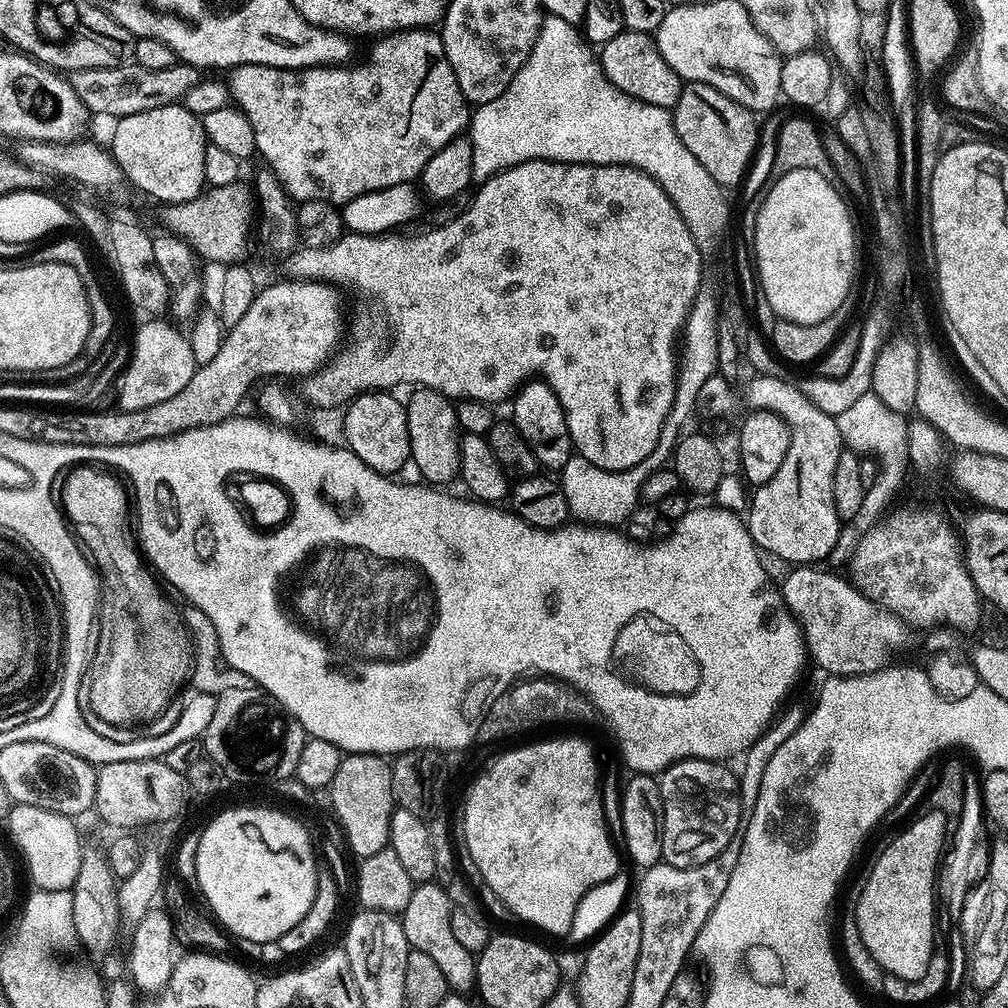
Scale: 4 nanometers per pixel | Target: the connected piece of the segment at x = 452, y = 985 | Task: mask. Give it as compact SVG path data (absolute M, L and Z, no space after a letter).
M435 882L417 884L410 894L410 902L406 902L406 906L403 912L399 913L398 919L402 930L406 934L409 949L414 952L430 954L430 958L434 958L434 962L438 962L438 970L442 970L442 974L446 974L449 989L453 993L460 994L465 991L463 988L471 989L475 985L476 956L470 950L466 950L466 946L461 946L458 938L454 938L454 932L450 930L450 918L454 911L454 903L452 904L452 900L448 895L449 893L440 888Z

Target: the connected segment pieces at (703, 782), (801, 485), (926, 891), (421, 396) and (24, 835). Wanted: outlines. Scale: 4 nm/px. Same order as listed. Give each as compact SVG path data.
M680 760L676 764L659 773L658 783L660 786L660 797L662 798L662 806L664 807L664 824L660 827L660 841L662 842L662 860L663 863L670 866L698 866L702 862L710 862L710 858L714 858L714 854L721 852L730 842L730 838L738 835L742 828L742 816L740 820L740 784L736 781L736 776L730 769L724 768L723 763L715 760Z
M756 374L744 384L746 385L749 383L744 388L744 400L749 404L747 406L749 409L778 414L786 422L786 426L790 426L790 450L786 450L786 459L783 460L782 466L778 466L778 474L774 474L774 478L770 478L770 482L759 485L759 487L751 493L750 503L747 505L746 509L746 523L748 525L748 533L751 534L753 542L755 542L757 549L759 549L761 553L767 554L767 552L769 552L770 555L777 556L780 560L785 560L788 566L816 566L821 562L827 561L828 555L834 550L835 543L838 542L838 536L842 525L838 510L834 506L834 466L838 463L838 458L842 451L842 439L839 428L836 425L836 417L823 413L817 406L814 406L809 398L806 398L806 394L802 392L800 387L795 383L791 384L790 381L791 379L788 378L780 379L778 377L766 377Z
M928 810L905 832L900 832L884 848L884 853L872 864L868 881L856 900L854 915L858 934L872 955L875 967L881 973L903 980L917 980L926 974L934 946L936 894L938 898L938 869L942 864L940 851L944 835L950 832L946 814Z
M417 387L416 392L409 400L406 400L406 422L410 430L410 450L412 451L410 460L420 471L419 479L432 486L448 486L460 475L460 438L461 431L456 423L456 404L449 397L441 392L436 392L432 388Z
M13 803L6 817L8 832L24 855L28 876L35 887L42 891L66 891L72 889L78 878L78 866L82 866L84 848L80 844L77 821L54 810L42 810L42 806L26 806Z

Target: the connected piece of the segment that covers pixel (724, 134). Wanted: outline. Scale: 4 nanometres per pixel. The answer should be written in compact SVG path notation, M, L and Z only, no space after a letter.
M688 82L684 84L678 102L671 108L674 130L682 138L682 146L706 166L706 174L714 178L720 187L731 190L748 175L749 167L756 155L758 120L749 108L744 108L734 98L714 90L714 86Z

